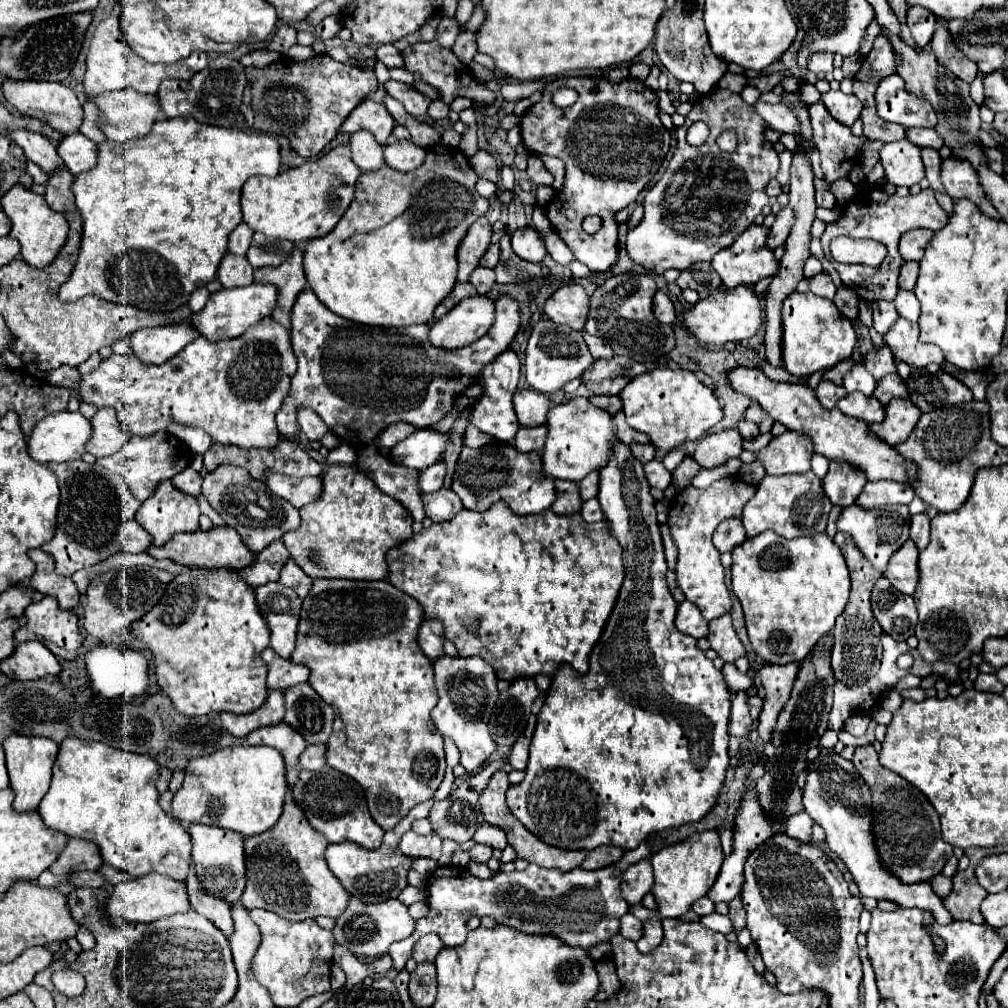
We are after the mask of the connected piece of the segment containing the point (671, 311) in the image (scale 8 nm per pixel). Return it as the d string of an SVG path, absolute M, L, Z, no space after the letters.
M658 291L654 297L654 313L660 323L674 323L676 321L676 307L668 293Z

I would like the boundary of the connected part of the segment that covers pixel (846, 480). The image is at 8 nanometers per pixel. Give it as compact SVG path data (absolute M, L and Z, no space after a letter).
M830 461L830 471L822 479L824 493L834 505L854 505L858 493L866 485L866 475L854 465L846 465L846 461Z

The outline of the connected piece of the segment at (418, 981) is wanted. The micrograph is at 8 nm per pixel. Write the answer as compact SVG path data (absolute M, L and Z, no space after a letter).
M420 963L410 979L410 999L416 1007L430 1007L436 997L436 967Z

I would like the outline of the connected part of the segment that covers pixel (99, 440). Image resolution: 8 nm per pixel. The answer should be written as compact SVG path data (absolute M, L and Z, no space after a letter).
M98 409L96 415L90 419L94 427L94 435L86 445L86 451L96 457L106 457L118 453L122 445L130 439L130 433L118 425L118 415L114 409Z

